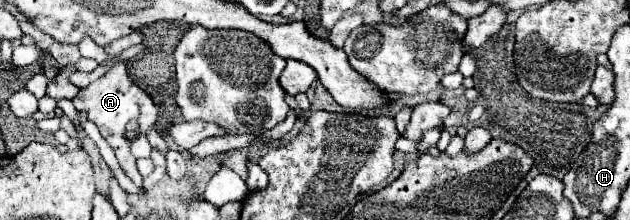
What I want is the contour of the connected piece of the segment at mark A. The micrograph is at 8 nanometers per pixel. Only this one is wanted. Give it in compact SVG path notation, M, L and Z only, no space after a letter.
M116 62L112 64L112 68L98 78L96 82L92 82L90 86L86 86L84 90L80 90L80 94L74 98L74 106L78 108L78 112L86 114L86 118L90 122L94 122L100 130L100 134L106 138L106 142L114 148L114 154L122 166L122 170L128 174L128 178L138 184L142 182L140 172L136 170L136 158L130 152L130 140L126 138L126 124L130 120L138 122L138 134L148 136L148 132L152 130L154 122L156 122L156 114L158 114L158 106L152 102L152 98L134 84L134 80L128 76L126 72L126 64L124 62Z

